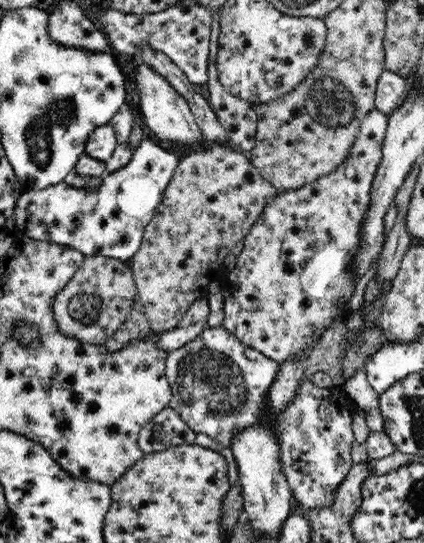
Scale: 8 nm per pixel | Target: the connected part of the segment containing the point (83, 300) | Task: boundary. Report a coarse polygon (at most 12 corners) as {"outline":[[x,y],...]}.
{"outline":[[86,257],[53,297],[65,337],[101,347],[136,297],[129,261]]}

